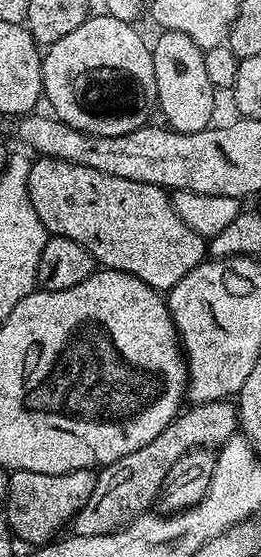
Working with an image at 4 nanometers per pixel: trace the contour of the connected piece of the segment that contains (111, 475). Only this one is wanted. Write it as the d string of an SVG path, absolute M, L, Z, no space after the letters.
M231 399L195 404L189 409L188 413L185 411L171 420L154 442L146 442L146 446L134 450L134 454L126 454L126 458L118 458L118 462L105 464L99 469L94 494L86 498L86 506L82 506L72 519L71 535L94 538L98 534L122 530L145 515L151 504L153 507L157 503L162 482L166 482L170 474L170 466L174 466L182 454L195 448L219 449L231 436L237 435L238 408Z

